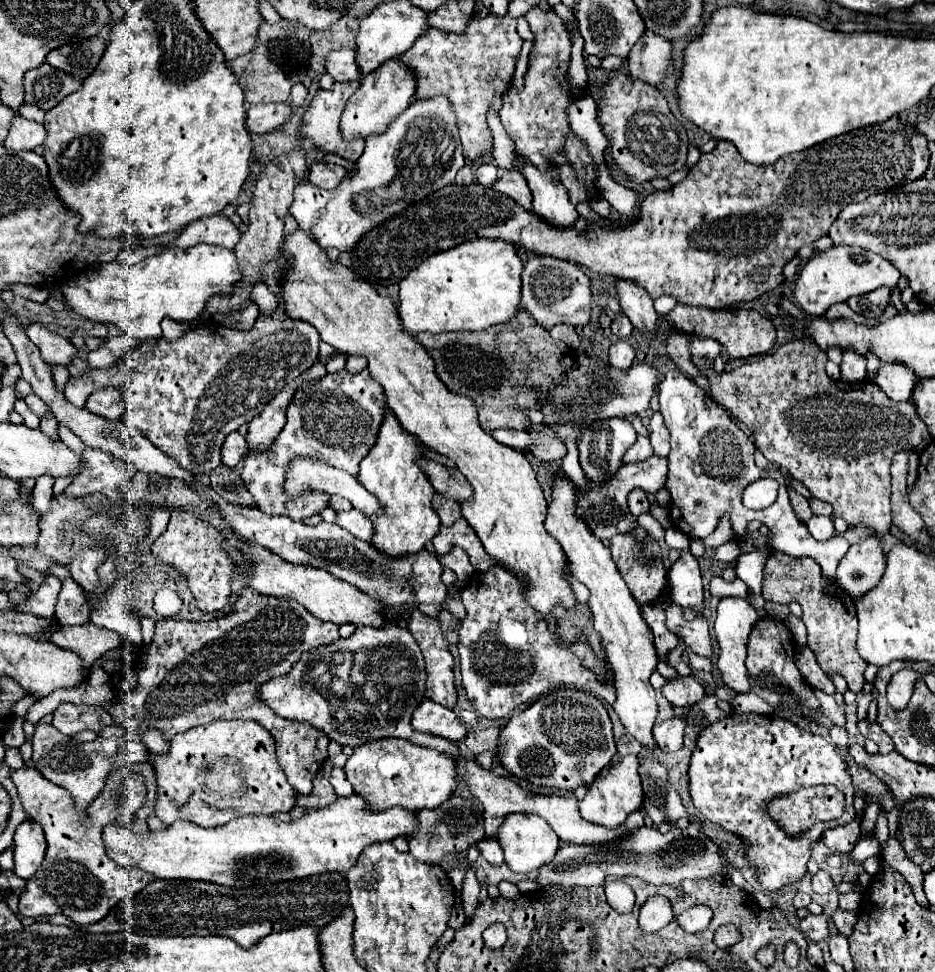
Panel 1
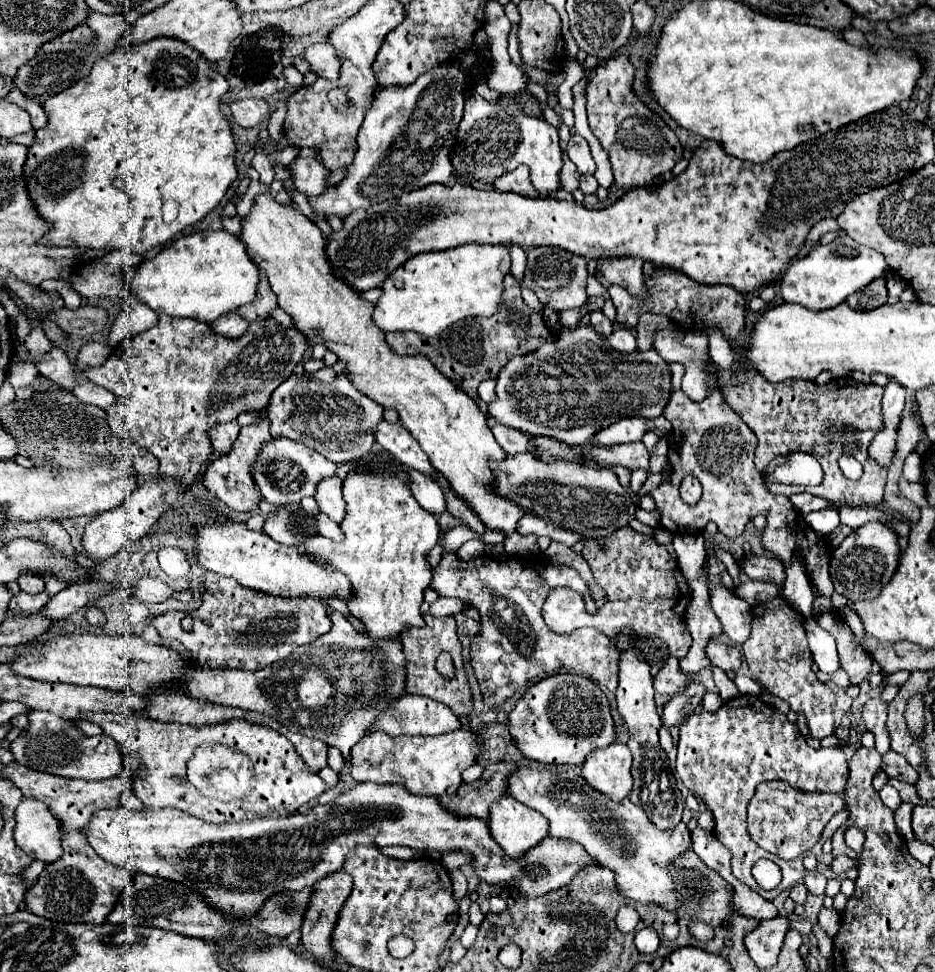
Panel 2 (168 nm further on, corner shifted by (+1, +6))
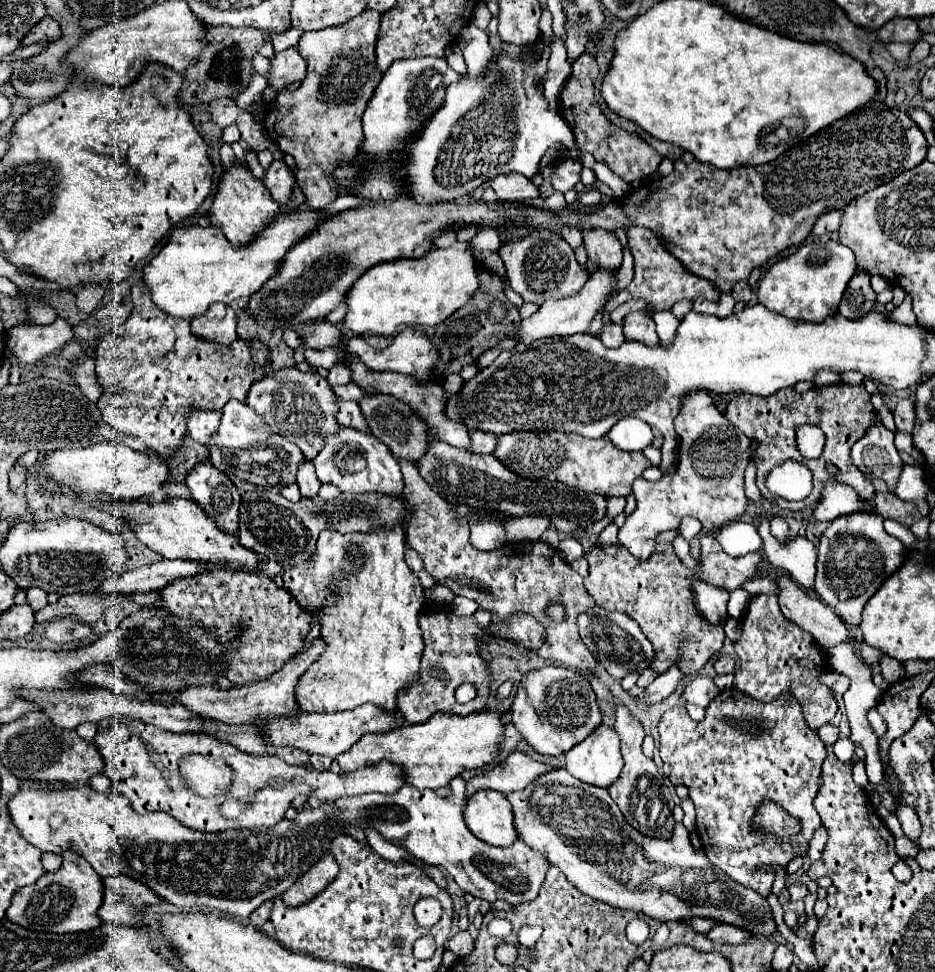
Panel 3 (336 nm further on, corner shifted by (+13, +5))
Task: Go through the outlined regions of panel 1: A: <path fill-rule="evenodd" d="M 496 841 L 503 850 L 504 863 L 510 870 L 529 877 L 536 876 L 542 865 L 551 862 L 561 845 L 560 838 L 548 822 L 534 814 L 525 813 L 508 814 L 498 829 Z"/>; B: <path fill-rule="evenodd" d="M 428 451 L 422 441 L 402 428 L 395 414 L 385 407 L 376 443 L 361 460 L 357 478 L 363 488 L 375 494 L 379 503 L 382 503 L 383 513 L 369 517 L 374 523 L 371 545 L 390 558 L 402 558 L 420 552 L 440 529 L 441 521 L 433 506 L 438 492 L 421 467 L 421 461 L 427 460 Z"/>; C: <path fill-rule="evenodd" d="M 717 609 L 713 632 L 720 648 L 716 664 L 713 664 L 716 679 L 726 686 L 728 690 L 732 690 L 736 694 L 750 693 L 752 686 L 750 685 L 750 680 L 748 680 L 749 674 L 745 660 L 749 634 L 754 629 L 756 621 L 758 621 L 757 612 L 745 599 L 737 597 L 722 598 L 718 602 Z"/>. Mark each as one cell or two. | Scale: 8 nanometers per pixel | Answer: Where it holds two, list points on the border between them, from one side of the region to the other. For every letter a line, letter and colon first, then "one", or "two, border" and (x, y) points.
A: one
B: one
C: one

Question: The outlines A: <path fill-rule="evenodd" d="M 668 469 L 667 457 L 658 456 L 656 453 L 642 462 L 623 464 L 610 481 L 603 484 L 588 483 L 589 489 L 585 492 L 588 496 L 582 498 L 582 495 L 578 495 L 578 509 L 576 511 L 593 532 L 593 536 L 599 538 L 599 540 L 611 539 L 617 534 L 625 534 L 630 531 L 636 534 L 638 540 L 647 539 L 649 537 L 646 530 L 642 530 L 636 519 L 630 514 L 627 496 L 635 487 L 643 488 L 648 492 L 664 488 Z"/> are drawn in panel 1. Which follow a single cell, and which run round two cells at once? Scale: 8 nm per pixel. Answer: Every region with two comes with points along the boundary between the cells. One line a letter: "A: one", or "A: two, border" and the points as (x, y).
A: one

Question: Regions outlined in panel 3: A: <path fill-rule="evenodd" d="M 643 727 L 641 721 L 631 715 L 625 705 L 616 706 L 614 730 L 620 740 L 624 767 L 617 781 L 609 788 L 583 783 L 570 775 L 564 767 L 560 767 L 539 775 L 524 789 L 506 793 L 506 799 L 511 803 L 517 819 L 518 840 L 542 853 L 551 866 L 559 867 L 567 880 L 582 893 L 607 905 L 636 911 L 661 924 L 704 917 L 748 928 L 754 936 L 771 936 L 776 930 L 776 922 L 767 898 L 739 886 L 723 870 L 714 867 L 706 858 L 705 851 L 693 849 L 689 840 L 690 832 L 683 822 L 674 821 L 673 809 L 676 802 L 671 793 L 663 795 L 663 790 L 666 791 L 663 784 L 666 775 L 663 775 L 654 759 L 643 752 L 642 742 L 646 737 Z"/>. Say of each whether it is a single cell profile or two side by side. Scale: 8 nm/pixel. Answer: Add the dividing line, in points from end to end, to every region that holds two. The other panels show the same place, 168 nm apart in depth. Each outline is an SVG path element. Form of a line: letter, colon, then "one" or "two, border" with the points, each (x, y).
A: two, border (608, 788), (622, 816), (643, 834), (668, 837), (675, 822)

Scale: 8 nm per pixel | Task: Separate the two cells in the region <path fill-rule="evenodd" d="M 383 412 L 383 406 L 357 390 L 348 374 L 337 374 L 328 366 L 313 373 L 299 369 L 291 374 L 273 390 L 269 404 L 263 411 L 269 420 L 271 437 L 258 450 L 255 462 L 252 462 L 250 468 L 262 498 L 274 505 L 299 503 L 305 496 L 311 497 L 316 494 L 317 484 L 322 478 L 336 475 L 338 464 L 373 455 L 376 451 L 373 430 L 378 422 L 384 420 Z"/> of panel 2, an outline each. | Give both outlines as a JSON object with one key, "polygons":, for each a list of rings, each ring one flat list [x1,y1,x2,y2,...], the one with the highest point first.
{"polygons":[[[325,366,313,373,299,369,291,374,273,390,263,414,269,420,271,437,300,442,335,464,344,464,374,454,373,430,384,420,383,412,383,406,357,390,348,374,337,374]],[[270,437,258,450,250,471,262,498,274,505,289,505,301,502,305,496,314,496,322,478,336,475,337,465,300,442]]]}

